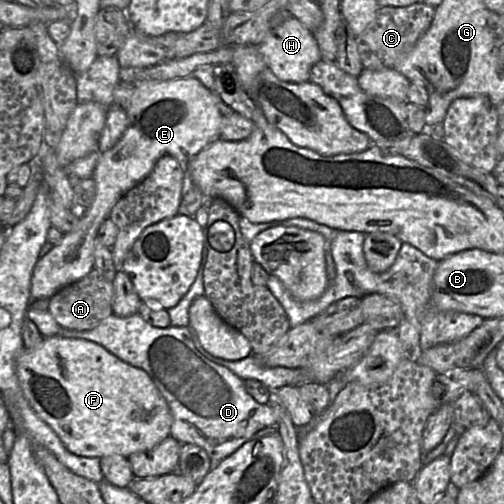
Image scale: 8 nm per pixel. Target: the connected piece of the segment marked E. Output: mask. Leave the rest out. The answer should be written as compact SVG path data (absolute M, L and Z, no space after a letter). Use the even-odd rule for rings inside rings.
M193 77L138 83L132 96L131 105L127 110L127 128L124 134L113 148L99 154L92 177L96 185L94 201L85 210L84 215L79 218L74 230L64 234L61 242L54 245L35 264L30 287L32 300L50 299L57 292L86 276L94 268L94 250L99 228L106 219L109 219L111 210L120 198L143 181L163 156L177 159L186 166L193 157L221 138L221 123L222 114L216 104L216 97Z

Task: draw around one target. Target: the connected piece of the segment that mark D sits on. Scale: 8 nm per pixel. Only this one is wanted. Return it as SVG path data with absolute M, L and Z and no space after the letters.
M29 307L26 317L33 321L45 338L61 336L92 341L123 361L146 371L171 411L173 422L170 435L180 443L195 444L206 450L211 460L211 469L252 439L259 430L276 426L272 406L269 403L258 403L247 392L241 378L202 355L188 327L154 327L139 313L128 317L119 317L113 313L97 327L87 331L61 327L48 310Z

